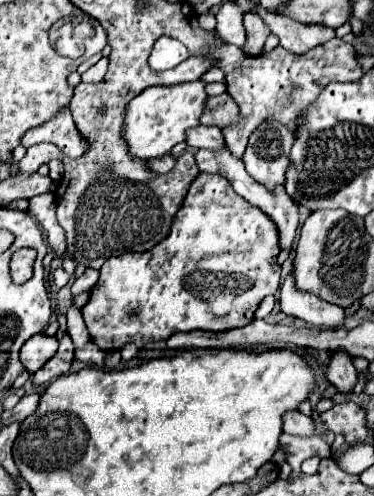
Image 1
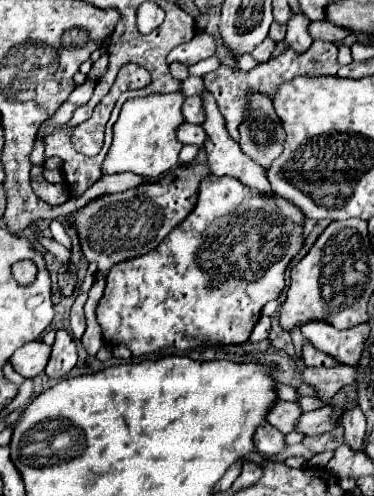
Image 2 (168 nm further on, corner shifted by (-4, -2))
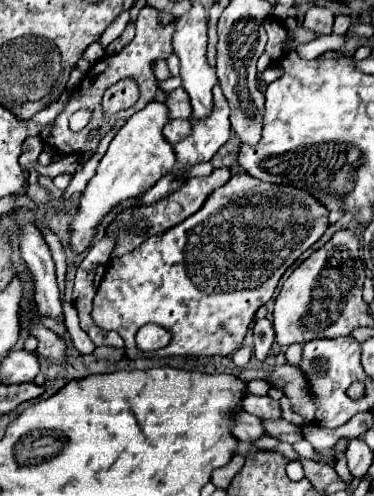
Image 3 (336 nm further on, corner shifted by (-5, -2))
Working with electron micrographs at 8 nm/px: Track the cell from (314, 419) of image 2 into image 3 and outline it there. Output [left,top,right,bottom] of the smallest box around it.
[264,418,304,444]

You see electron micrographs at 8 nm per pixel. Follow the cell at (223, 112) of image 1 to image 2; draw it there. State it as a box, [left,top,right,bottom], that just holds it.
[183,96,205,124]

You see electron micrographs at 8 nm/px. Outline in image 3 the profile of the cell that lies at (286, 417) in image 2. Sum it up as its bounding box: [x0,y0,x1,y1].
[242,394,282,420]

